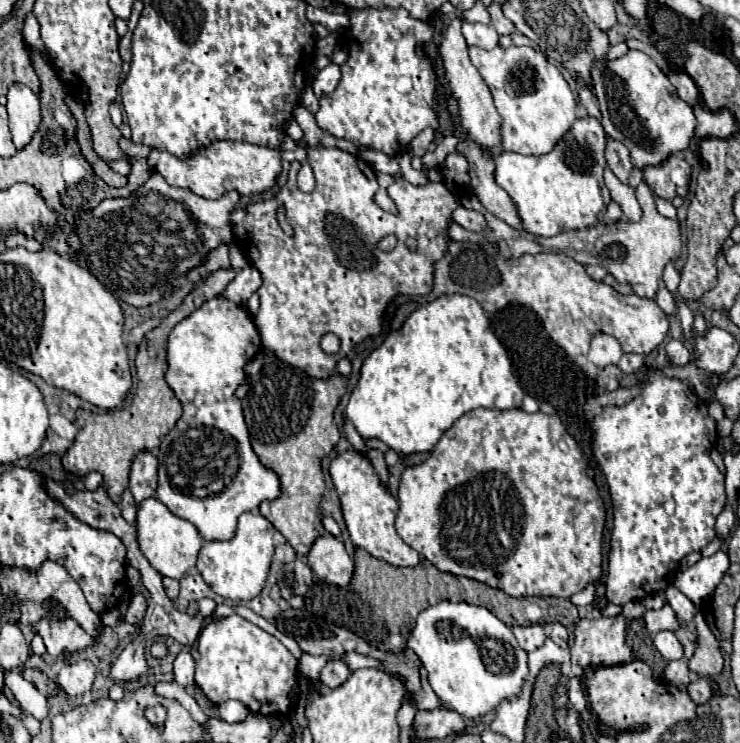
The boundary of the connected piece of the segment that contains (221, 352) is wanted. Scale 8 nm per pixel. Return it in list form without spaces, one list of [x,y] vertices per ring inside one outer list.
[[[210,299],[200,309],[196,309],[190,317],[180,321],[170,337],[168,337],[168,371],[166,381],[180,399],[184,407],[184,415],[176,423],[176,427],[162,439],[158,449],[158,489],[156,497],[176,515],[200,531],[206,541],[216,539],[232,539],[236,533],[238,515],[246,511],[258,509],[258,505],[266,499],[276,499],[280,489],[278,475],[264,467],[256,453],[252,451],[248,439],[248,427],[244,423],[242,405],[236,399],[234,391],[238,385],[246,381],[242,367],[262,349],[262,341],[252,317],[244,311],[244,307],[228,301],[228,299]]]

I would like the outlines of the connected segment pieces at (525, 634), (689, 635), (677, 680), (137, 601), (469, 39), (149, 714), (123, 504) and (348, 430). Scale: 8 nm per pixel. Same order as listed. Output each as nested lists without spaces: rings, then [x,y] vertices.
[[[516,625],[516,627],[512,627],[512,631],[518,639],[518,645],[526,651],[536,651],[546,641],[546,633],[544,633],[542,625],[530,625],[530,627]]]
[[[680,627],[680,629],[676,631],[676,637],[678,637],[678,641],[680,641],[682,647],[684,647],[684,657],[690,659],[692,653],[694,653],[694,649],[696,649],[696,635],[694,635],[688,627]]]
[[[670,661],[668,667],[666,667],[666,671],[664,671],[664,679],[666,679],[670,685],[678,687],[680,691],[686,691],[686,689],[688,689],[690,677],[692,677],[692,675],[690,675],[690,671],[688,671],[688,665],[682,663],[682,661]]]
[[[136,593],[128,605],[128,613],[126,613],[126,623],[130,625],[142,625],[142,619],[144,619],[144,613],[146,613],[146,597],[142,593]]]
[[[464,23],[462,35],[470,47],[474,45],[474,47],[482,47],[482,49],[494,49],[498,45],[496,29],[482,25],[482,23]]]
[[[154,705],[150,709],[146,709],[146,719],[154,725],[164,725],[166,721],[166,709],[162,705]]]
[[[126,489],[124,495],[122,495],[122,501],[120,501],[120,511],[122,511],[122,517],[124,517],[130,525],[136,523],[136,509],[138,509],[138,505],[136,505],[130,489]]]
[[[344,421],[344,433],[346,433],[348,443],[350,443],[358,453],[366,453],[366,451],[368,451],[368,447],[366,447],[364,439],[356,433],[356,429],[354,429],[354,425],[352,425],[350,421]]]

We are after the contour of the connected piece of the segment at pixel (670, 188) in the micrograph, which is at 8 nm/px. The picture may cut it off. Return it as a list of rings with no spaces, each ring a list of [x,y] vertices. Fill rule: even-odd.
[[[672,155],[664,165],[660,167],[646,167],[644,171],[644,181],[650,185],[650,189],[658,195],[664,197],[668,201],[672,201],[674,197],[680,195],[682,189],[686,189],[688,193],[688,181],[690,181],[690,165],[680,157],[680,155]],[[674,169],[682,169],[686,173],[684,183],[678,183],[672,179],[672,171]]]

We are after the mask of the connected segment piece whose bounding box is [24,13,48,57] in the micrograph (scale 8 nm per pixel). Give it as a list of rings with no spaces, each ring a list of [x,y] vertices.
[[[32,13],[24,21],[24,39],[28,45],[32,45],[34,49],[38,49],[40,53],[44,53],[48,57],[48,49],[44,49],[44,43],[40,39],[40,25]]]

